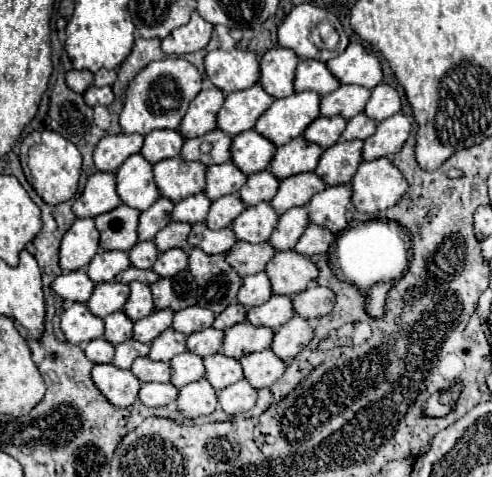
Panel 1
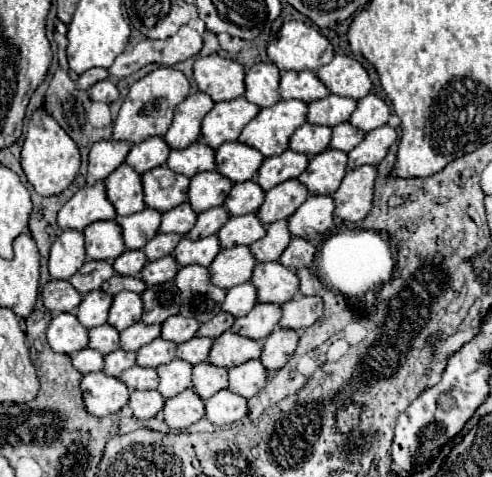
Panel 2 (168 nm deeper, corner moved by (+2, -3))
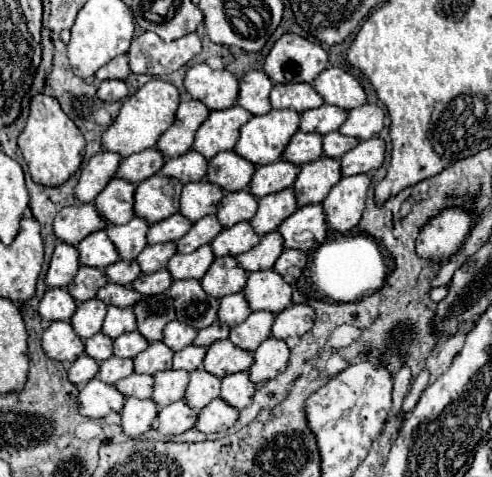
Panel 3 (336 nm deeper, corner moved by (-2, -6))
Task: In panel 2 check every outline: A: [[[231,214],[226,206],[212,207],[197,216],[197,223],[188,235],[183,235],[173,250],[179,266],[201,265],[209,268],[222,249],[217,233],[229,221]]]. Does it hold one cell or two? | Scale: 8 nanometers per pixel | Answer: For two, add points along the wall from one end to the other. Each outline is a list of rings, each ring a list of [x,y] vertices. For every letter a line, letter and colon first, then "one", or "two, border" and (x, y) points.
A: two, border (188, 235), (193, 239), (211, 234), (216, 235)

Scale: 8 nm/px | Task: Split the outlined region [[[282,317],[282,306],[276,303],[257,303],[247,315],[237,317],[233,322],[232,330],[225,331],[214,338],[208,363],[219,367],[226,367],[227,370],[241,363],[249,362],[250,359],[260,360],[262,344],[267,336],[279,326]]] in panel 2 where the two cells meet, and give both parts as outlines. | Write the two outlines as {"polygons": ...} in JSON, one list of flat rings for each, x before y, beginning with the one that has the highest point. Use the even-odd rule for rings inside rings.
{"polygons":[[[257,303,247,315,237,317,232,330,243,337,264,342,265,338,279,326,282,306,276,303]],[[233,330,225,331,214,338,208,363,219,367,226,367,227,370,241,363,249,362,250,359,260,360,262,342,243,337]]]}

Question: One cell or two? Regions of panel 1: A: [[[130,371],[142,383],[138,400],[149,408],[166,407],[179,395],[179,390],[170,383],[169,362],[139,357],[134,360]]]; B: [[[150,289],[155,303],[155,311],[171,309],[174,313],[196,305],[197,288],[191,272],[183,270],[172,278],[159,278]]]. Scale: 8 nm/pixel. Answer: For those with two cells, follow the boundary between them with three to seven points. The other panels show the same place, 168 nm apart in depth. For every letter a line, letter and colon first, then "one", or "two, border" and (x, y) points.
A: two, border (169, 382), (148, 381), (142, 383)
B: one

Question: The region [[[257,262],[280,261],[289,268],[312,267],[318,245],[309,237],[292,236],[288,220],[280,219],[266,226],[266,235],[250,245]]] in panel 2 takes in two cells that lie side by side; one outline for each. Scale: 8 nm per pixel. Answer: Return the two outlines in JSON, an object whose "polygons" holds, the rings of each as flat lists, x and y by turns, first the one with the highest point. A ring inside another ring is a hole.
{"polygons":[[[280,219,266,226,266,235,250,245,257,262,277,261,291,242,288,220]],[[292,236,291,242,289,242,278,261,285,267,294,269,312,267,317,251,317,243,311,241,309,237]]]}

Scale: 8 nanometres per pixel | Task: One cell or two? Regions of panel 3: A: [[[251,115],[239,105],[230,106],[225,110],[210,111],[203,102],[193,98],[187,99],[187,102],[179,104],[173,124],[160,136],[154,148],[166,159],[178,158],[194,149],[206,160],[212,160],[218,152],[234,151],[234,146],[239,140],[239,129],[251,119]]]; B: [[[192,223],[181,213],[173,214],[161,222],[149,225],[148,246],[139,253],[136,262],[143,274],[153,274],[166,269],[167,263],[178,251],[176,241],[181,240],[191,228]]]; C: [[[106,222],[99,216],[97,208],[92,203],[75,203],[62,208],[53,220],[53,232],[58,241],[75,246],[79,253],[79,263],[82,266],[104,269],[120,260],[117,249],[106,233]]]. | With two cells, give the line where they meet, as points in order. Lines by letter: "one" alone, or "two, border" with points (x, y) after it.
A: two, border (210, 111), (194, 133), (192, 148)
B: two, border (175, 243), (165, 241), (148, 245)
C: two, border (104, 229), (89, 233), (76, 247)

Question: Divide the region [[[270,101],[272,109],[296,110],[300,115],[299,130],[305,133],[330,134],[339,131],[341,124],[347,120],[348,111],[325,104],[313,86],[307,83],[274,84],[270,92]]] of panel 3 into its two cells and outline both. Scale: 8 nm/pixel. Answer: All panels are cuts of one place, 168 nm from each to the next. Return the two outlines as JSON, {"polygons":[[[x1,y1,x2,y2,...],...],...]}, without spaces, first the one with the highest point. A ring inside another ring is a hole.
{"polygons":[[[307,83,274,84,270,92,272,109,291,109,301,115,306,110,314,110,324,103,313,86]],[[323,103,319,108,301,112,299,130,305,133,330,134,339,131,348,111]]]}

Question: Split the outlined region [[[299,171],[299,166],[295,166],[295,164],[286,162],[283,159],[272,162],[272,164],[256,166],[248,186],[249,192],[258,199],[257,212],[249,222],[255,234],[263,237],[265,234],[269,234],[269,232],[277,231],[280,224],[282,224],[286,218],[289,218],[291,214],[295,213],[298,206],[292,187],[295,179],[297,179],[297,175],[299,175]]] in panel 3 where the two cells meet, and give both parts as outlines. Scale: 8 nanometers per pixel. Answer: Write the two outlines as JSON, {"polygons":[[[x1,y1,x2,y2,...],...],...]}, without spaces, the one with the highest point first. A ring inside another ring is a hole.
{"polygons":[[[283,159,272,162,272,164,256,166,248,190,257,199,269,194,276,194,281,190,293,187,299,171,299,166]],[[286,188,276,194,269,194,258,199,258,208,249,224,260,237,277,231,280,224,297,210,297,199,293,188]]]}

